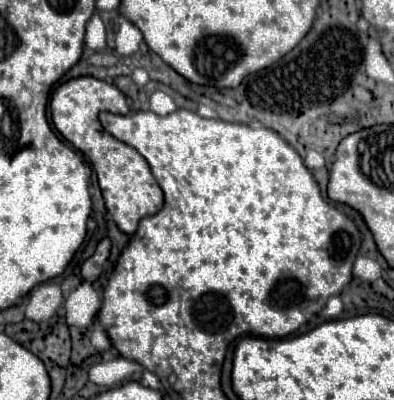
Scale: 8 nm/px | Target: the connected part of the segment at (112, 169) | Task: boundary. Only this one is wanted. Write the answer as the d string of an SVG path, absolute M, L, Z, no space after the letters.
M95 77L71 79L59 85L51 97L51 119L53 119L55 129L75 149L79 149L85 157L89 157L95 167L99 187L103 191L105 219L117 223L117 227L123 233L133 235L141 219L155 215L163 207L163 191L157 185L155 177L151 175L147 161L133 147L105 133L105 129L99 123L101 111L127 115L129 107L127 107L125 95L115 85L109 85Z

